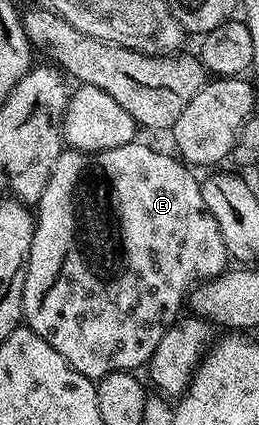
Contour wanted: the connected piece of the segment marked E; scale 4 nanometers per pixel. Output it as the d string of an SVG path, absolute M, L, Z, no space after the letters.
M137 140L129 141L124 147L112 147L108 151L82 153L78 149L67 148L56 159L56 167L52 167L52 175L44 187L40 199L36 202L36 224L34 238L30 248L30 258L26 264L26 278L22 292L22 315L25 324L40 339L52 343L60 355L80 375L97 379L116 371L138 371L138 368L149 362L156 351L160 339L164 339L164 331L178 320L184 309L191 289L201 285L203 281L213 281L222 276L228 268L226 244L220 235L220 227L216 227L216 219L212 219L212 211L204 203L202 186L199 178L194 178L195 170L183 163L177 156L169 157L150 145L138 145Z

